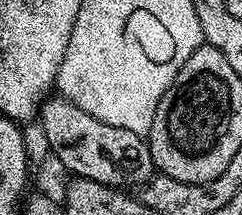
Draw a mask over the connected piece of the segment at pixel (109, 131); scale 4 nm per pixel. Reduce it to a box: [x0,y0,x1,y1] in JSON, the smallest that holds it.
[38,94,154,189]

